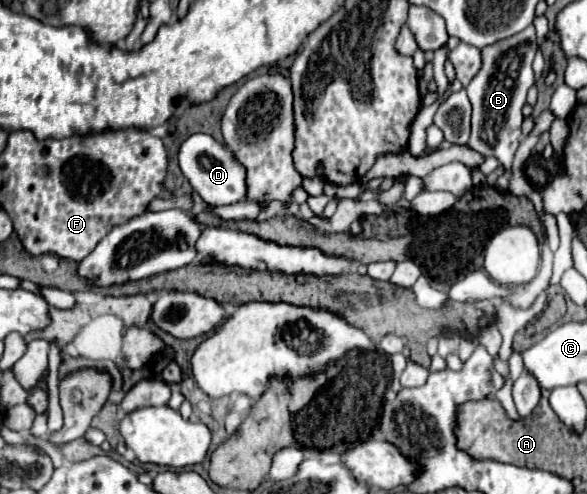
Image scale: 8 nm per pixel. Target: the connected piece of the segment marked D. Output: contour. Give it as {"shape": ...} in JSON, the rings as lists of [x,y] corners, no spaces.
{"shape":[[[195,133],[191,135],[179,149],[179,165],[193,191],[209,205],[233,205],[239,201],[247,201],[247,183],[245,183],[245,167],[235,159],[235,155],[217,143],[211,135]]]}

